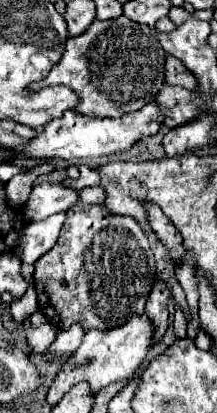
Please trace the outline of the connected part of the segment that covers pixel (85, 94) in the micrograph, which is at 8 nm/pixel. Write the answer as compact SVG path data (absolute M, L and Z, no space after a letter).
M119 16L113 20L95 20L87 32L77 38L69 38L65 54L51 68L49 76L31 84L29 90L37 92L39 88L63 84L79 96L75 112L91 118L117 118L153 102L163 82L165 52L155 36L155 30Z

